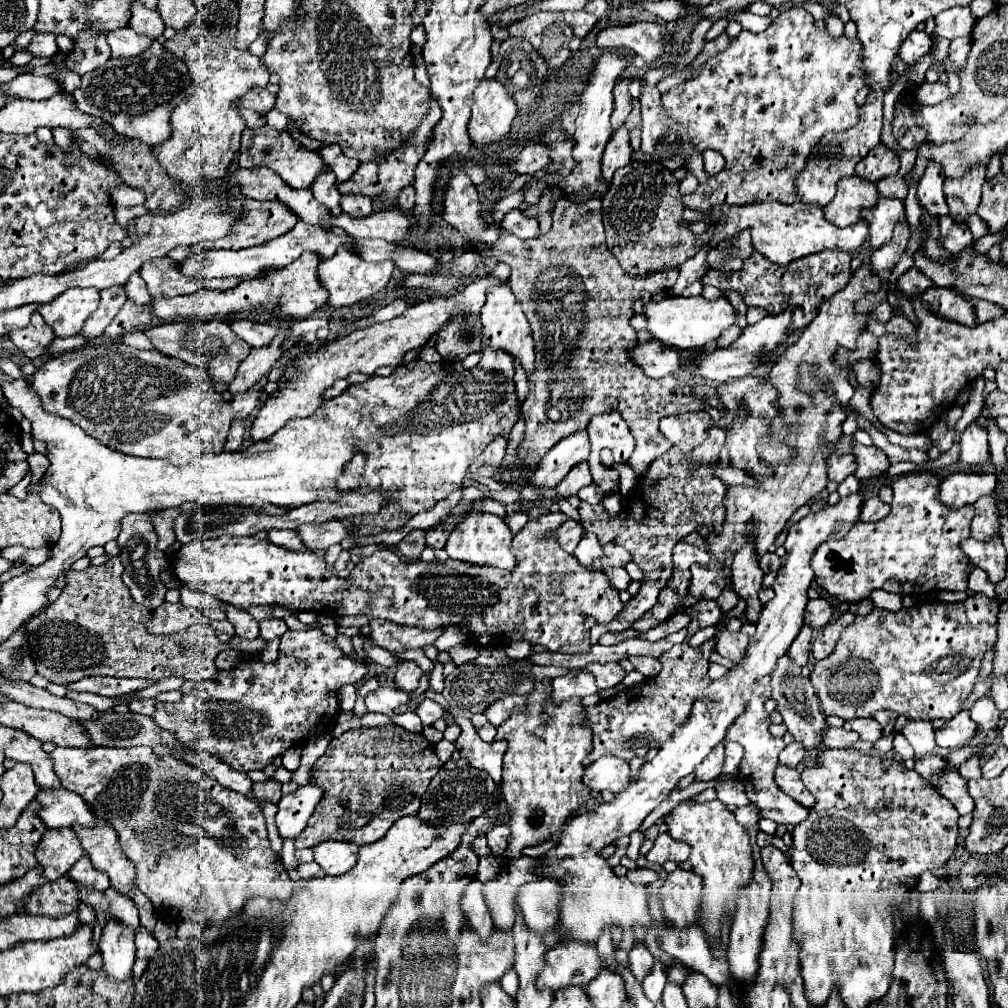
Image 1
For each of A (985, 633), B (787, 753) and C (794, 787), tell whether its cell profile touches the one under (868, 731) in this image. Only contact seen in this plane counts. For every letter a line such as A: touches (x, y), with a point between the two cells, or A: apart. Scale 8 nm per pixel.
A: touches (859, 717)
B: apart
C: apart

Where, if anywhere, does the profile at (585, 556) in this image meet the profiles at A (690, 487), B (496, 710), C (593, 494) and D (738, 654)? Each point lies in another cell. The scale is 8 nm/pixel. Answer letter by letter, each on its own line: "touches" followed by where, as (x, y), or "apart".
A: touches (596, 537)
B: apart
C: apart
D: apart

